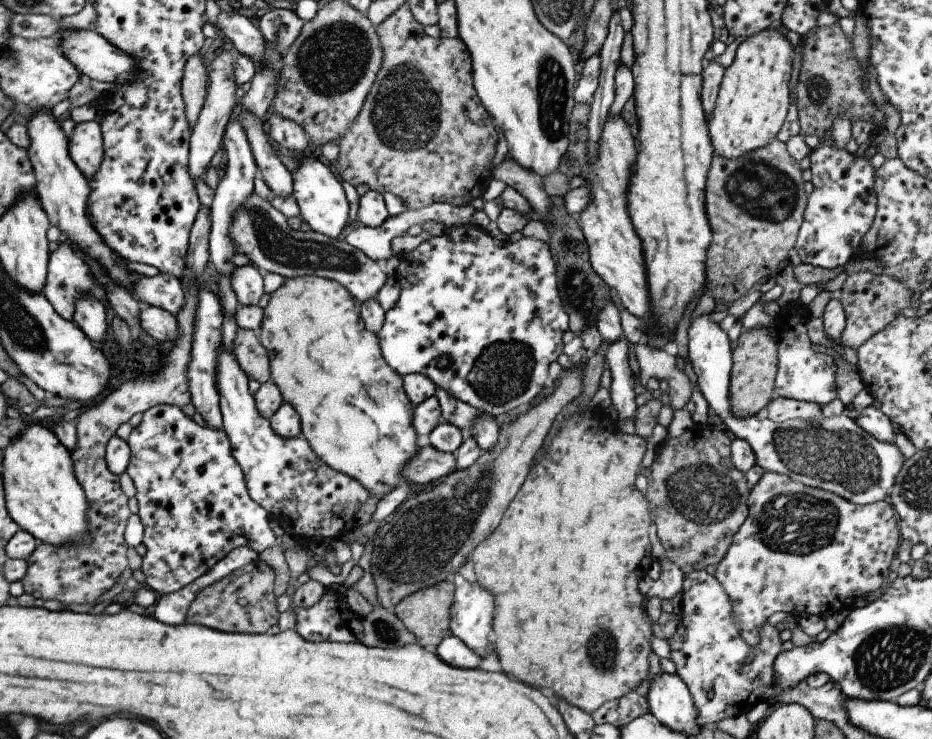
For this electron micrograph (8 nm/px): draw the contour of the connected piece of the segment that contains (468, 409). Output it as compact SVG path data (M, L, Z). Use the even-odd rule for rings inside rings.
M436 387L434 395L441 406L442 421L455 424L467 435L471 424L477 419L480 411L453 397L452 394L445 391L442 387Z

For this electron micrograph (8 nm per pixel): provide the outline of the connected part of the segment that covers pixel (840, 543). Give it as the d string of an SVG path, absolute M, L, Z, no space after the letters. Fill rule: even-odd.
M766 471L755 484L754 488L751 489L747 503L749 508L747 519L733 536L732 544L724 555L724 558L717 564L714 576L724 587L724 590L733 602L733 615L737 620L737 626L741 628L743 639L751 647L755 647L758 644L760 629L774 612L789 612L798 618L809 616L810 614L826 617L845 608L850 609L858 598L869 597L875 590L881 588L884 580L888 578L892 567L896 565L896 552L901 542L901 536L895 510L886 501L864 506L855 505L853 502L832 494L830 491L815 489L798 481L793 481L789 476Z

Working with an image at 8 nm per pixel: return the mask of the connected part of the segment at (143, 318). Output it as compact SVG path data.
M152 305L141 307L138 322L141 330L150 334L158 342L170 340L175 343L179 335L176 317L160 307Z

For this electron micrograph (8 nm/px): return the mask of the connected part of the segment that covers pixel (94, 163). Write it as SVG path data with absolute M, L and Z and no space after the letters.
M92 119L75 124L69 137L69 153L87 179L98 172L103 150L103 134L98 121Z

